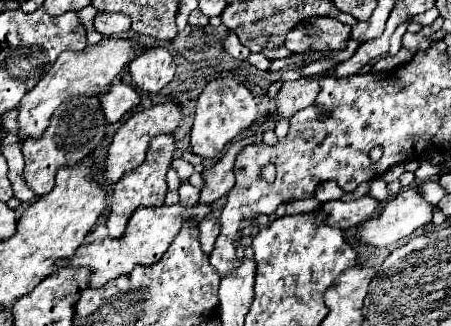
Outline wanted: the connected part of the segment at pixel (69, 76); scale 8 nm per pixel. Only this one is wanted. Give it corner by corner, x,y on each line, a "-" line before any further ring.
103,37
97,45
87,45
83,51
65,51
59,55
55,65
43,75
43,79
25,95
25,99
19,105
19,127
21,127
21,139
25,137
41,137
41,133
49,127
49,119
53,111
69,97
73,95
97,95
107,85
113,83
115,75
131,63
135,55
143,51
143,45
131,41
131,39
117,39
117,37

